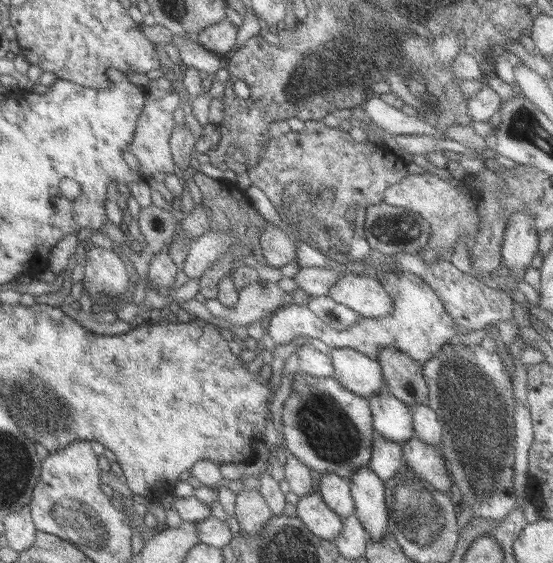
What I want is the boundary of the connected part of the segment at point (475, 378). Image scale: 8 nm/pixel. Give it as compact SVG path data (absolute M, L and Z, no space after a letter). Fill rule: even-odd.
M445 344L436 356L421 364L428 391L426 406L441 425L440 446L451 483L461 492L473 517L495 524L515 506L512 486L512 387L498 356L479 345Z

